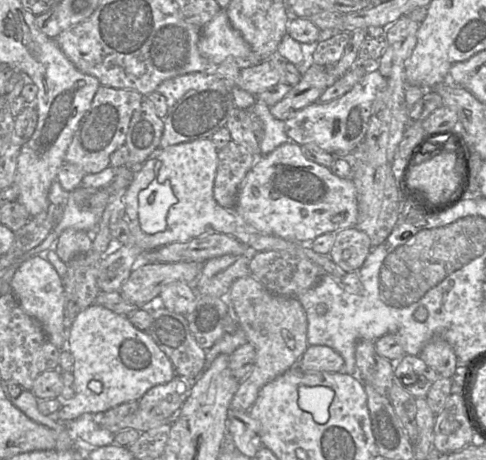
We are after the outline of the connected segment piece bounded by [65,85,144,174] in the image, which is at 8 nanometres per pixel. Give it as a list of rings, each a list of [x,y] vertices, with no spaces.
[[[100,85],[67,149],[65,163],[79,166],[86,174],[100,173],[109,167],[112,153],[125,144],[131,117],[143,99],[135,90]]]

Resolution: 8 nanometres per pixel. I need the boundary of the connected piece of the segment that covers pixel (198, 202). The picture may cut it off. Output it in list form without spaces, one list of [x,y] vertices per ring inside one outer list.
[[[200,139],[158,149],[144,164],[139,166],[137,169],[132,169],[134,170],[134,176],[127,188],[124,196],[124,202],[126,207],[125,219],[128,220],[129,229],[133,235],[133,243],[117,245],[103,257],[97,281],[100,291],[119,291],[122,284],[130,276],[134,267],[142,260],[142,254],[171,243],[187,242],[209,232],[218,232],[233,236],[248,246],[252,252],[276,250],[304,254],[315,264],[321,266],[326,274],[329,274],[336,280],[340,281],[345,272],[332,261],[329,254],[321,255],[314,252],[311,248],[302,247],[299,242],[287,241],[278,236],[261,234],[249,227],[246,227],[240,221],[235,211],[230,211],[220,206],[213,195],[217,166],[218,150],[212,140]]]

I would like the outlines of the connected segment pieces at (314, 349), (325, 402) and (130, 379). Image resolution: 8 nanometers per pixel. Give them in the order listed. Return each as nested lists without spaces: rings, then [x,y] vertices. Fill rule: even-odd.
[[[308,345],[297,364],[303,372],[339,372],[343,366],[342,356],[326,345]]]
[[[300,386],[298,389],[299,407],[310,413],[315,422],[324,424],[329,419],[329,406],[334,391],[326,386]]]
[[[93,303],[76,316],[69,331],[67,350],[74,357],[72,374],[75,395],[63,401],[61,408],[54,414],[58,421],[69,421],[83,414],[100,416],[105,411],[122,403],[139,401],[152,387],[165,384],[176,376],[174,367],[167,355],[159,348],[146,331],[137,329],[124,315],[114,313]]]

